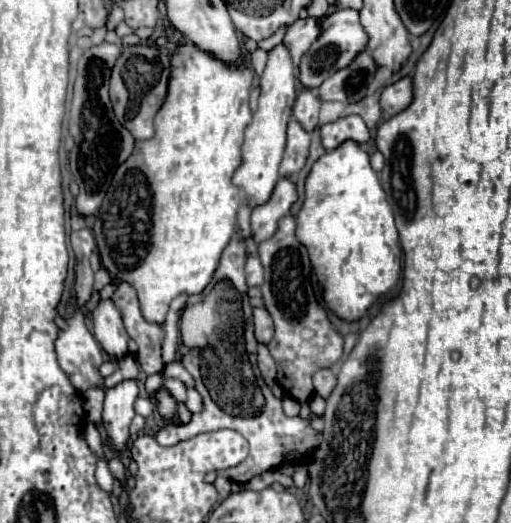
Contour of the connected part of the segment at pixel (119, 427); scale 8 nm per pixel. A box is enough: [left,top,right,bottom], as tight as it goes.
[103,379,137,453]

